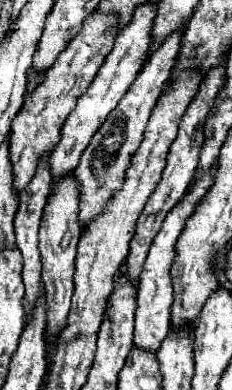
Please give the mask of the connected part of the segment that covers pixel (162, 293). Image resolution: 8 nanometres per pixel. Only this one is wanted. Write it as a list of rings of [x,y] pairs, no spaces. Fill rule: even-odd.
[[[211,172],[207,176],[201,176],[195,184],[189,186],[187,194],[181,198],[181,202],[167,214],[161,232],[155,236],[155,242],[151,246],[151,252],[147,256],[147,262],[141,272],[141,286],[137,292],[137,310],[135,310],[135,332],[133,332],[133,344],[143,350],[157,352],[165,336],[169,334],[169,316],[171,316],[171,304],[173,304],[173,288],[171,288],[171,258],[175,258],[175,240],[179,238],[179,232],[183,232],[183,224],[187,222],[187,216],[195,210],[195,204],[203,200],[203,192],[211,186]]]

